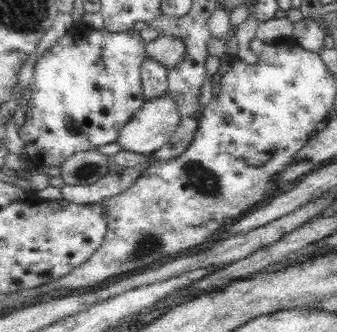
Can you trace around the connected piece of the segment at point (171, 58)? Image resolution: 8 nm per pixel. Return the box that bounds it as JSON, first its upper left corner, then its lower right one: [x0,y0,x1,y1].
[145,35,185,69]

